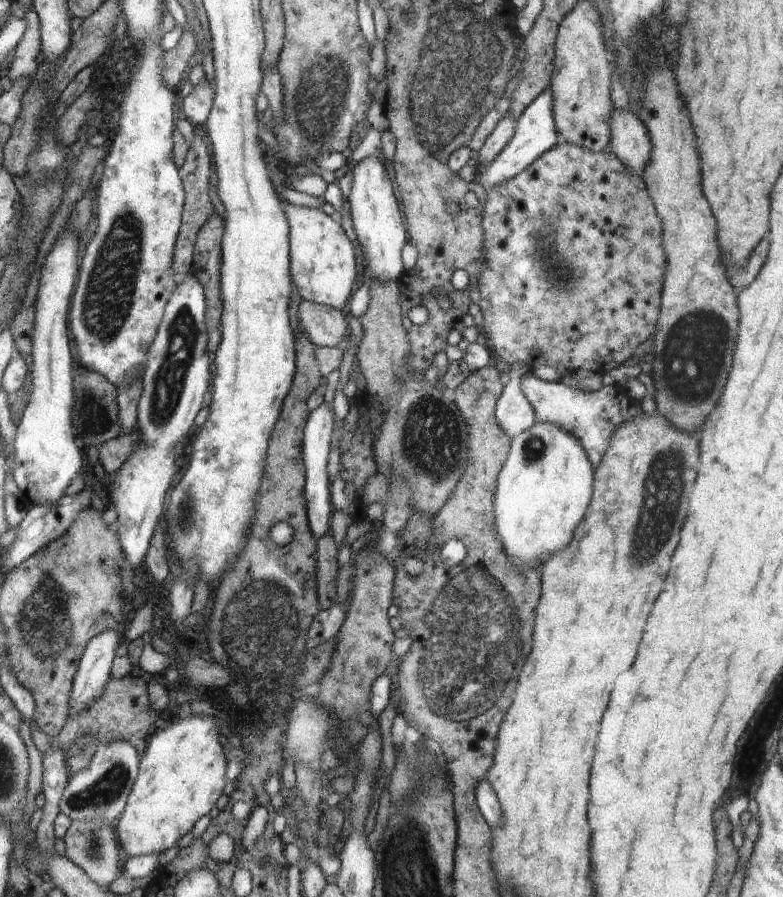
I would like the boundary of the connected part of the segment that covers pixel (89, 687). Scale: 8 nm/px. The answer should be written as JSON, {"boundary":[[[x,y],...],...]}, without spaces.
{"boundary":[[[104,630],[87,643],[71,692],[71,716],[80,714],[92,700],[102,696],[110,680],[120,636],[118,630]]]}

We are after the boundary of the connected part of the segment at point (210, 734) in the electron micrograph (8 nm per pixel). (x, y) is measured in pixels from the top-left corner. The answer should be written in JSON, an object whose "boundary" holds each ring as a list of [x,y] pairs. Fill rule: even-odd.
{"boundary":[[[212,710],[208,716],[193,714],[182,720],[172,721],[151,738],[139,762],[139,774],[132,786],[124,811],[114,825],[116,834],[120,836],[120,845],[124,846],[126,860],[132,856],[164,853],[175,846],[182,836],[191,832],[196,822],[208,815],[216,806],[228,783],[226,772],[229,762],[226,759],[226,750],[221,747],[218,740],[220,732],[216,725],[217,721],[216,718],[212,718]]]}

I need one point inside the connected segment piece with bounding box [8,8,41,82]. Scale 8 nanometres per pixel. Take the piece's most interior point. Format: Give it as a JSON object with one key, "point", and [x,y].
{"point":[24,66]}

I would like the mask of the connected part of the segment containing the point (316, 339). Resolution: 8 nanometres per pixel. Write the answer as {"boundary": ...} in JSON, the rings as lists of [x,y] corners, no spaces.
{"boundary":[[[303,300],[298,308],[298,325],[318,347],[335,347],[349,334],[343,313],[331,306]]]}

